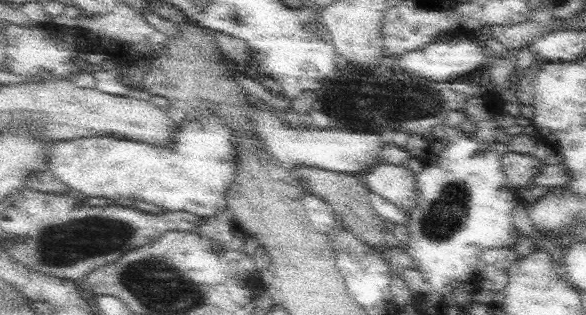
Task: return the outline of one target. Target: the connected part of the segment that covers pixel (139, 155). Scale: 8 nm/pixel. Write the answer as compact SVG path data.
M209 110L199 120L183 122L174 141L177 145L169 147L107 136L59 140L50 145L47 169L70 189L89 197L139 199L167 211L191 211L208 218L227 208L226 193L236 174L234 136L222 121Z

